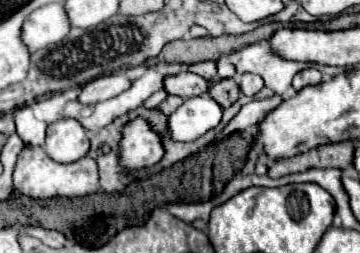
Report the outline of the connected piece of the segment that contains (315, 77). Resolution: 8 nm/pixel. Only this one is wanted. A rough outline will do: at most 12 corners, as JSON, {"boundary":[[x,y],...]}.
{"boundary":[[302,70],[294,76],[294,90],[322,82],[318,70]]}

